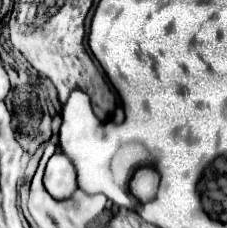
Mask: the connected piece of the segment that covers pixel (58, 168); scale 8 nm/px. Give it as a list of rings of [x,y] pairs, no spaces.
[[[54,153],[50,157],[44,173],[44,187],[58,201],[68,199],[78,189],[76,169],[64,153]]]

